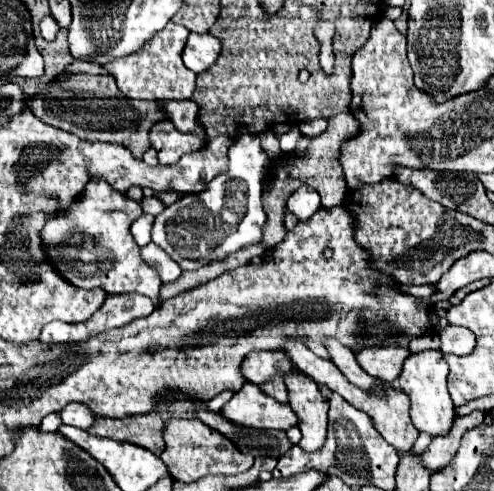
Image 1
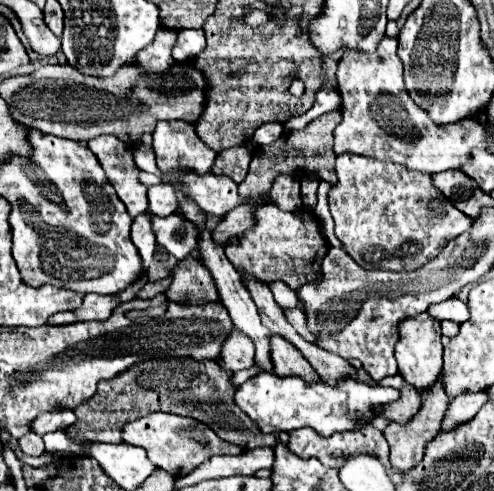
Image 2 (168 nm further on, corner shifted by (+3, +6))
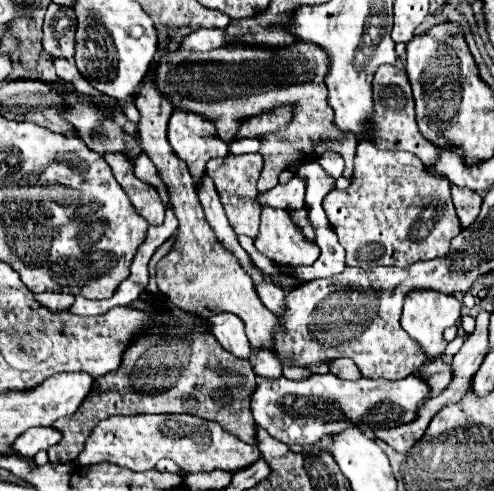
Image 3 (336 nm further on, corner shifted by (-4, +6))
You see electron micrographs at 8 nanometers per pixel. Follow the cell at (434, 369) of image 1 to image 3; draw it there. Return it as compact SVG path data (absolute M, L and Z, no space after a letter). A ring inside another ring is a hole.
M411 290L405 298L405 308L403 308L403 316L401 316L401 326L403 330L417 340L429 358L439 356L445 350L445 342L443 342L443 330L457 324L461 316L461 304L453 294L443 294L437 290Z

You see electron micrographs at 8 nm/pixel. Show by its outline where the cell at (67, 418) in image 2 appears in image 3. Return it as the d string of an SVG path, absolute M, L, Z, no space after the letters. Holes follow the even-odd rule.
M31 428L13 442L13 452L25 458L33 458L39 450L49 450L61 440L61 434L53 428Z

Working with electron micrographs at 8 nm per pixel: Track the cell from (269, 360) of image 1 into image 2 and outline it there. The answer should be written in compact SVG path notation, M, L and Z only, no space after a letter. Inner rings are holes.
M234 328L222 346L222 354L220 354L222 366L230 372L246 370L252 368L252 358L254 358L252 340L248 340L248 336L244 336L238 328Z

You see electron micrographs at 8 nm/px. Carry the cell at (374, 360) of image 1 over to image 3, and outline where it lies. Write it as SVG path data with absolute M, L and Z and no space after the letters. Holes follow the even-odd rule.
M345 357L339 358L339 360L333 360L333 362L329 364L329 372L331 372L331 374L337 374L337 376L343 378L343 380L358 380L361 378L361 372L359 372L359 368L355 366L355 362Z

